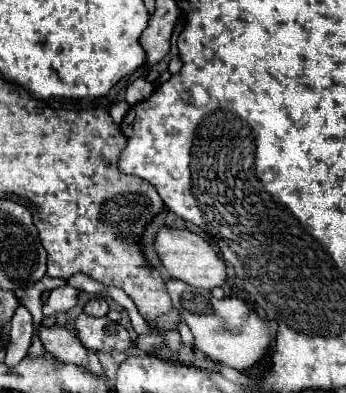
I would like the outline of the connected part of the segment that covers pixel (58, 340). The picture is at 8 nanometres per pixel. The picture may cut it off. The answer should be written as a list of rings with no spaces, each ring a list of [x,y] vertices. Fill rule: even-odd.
[[[44,323],[38,325],[38,337],[44,345],[44,349],[48,353],[52,353],[56,359],[62,359],[64,363],[74,363],[74,365],[84,365],[86,369],[90,369],[94,375],[104,375],[98,357],[94,351],[86,349],[80,339],[76,337],[76,333],[72,333],[70,329],[62,327],[62,325],[52,325],[52,327],[44,327]]]

